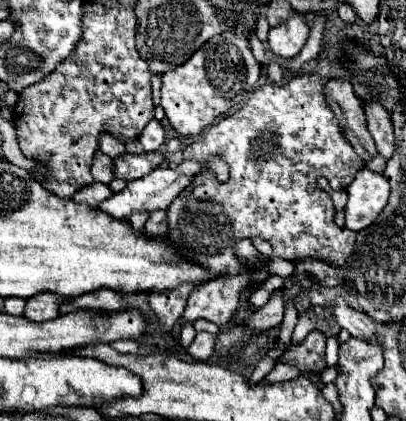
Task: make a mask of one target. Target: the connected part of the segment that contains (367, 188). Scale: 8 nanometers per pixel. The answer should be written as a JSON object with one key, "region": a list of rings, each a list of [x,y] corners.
{"region":[[[362,168],[348,190],[348,204],[346,204],[346,228],[360,232],[368,228],[382,208],[388,202],[390,196],[390,184],[382,174],[376,174],[372,170]]]}

